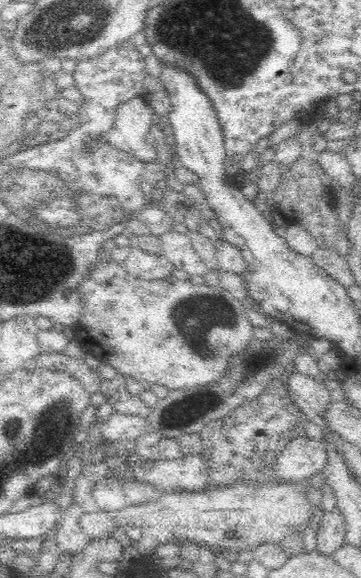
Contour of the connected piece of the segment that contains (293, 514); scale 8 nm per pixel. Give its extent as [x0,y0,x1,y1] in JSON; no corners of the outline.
[81,477,324,557]

